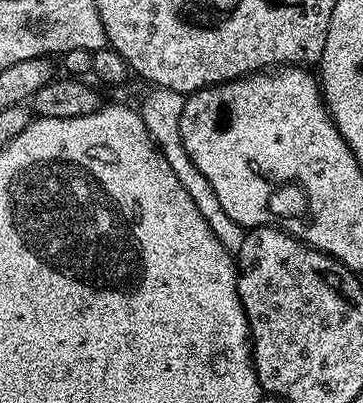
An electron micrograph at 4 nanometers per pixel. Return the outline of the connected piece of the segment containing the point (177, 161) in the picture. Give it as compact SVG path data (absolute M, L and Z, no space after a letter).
M152 87L149 92L149 95L138 104L142 125L146 125L152 142L160 148L170 169L174 169L174 177L178 177L178 181L182 181L186 193L190 193L190 201L194 201L198 213L202 213L202 217L206 217L206 225L210 225L214 237L218 237L218 241L222 241L222 245L227 251L239 253L246 234L245 228L240 227L238 221L233 221L226 214L226 209L222 209L222 204L218 201L218 196L214 194L214 189L210 189L210 181L206 181L206 177L202 177L202 173L198 173L194 161L190 161L190 157L186 153L186 145L182 141L180 132L180 125L186 119L185 92L165 87Z

